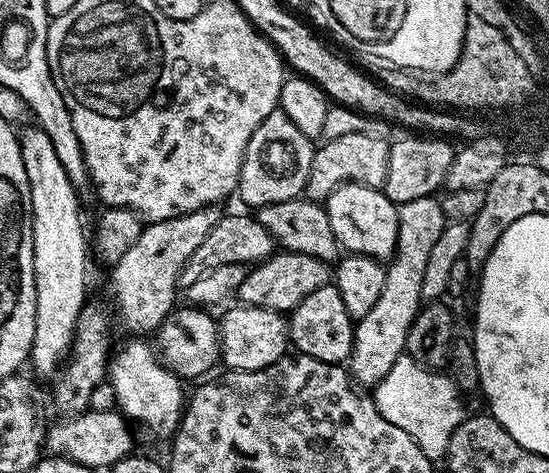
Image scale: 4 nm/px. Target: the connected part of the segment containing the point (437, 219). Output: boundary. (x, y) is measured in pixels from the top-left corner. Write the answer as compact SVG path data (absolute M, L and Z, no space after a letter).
M436 195L414 198L413 201L400 205L397 213L399 238L397 249L385 270L383 290L379 293L375 306L371 306L369 313L356 321L353 330L353 349L347 361L347 371L361 386L376 386L405 352L409 328L423 307L423 274L431 249L439 239L439 234L443 234L447 223L440 199Z

